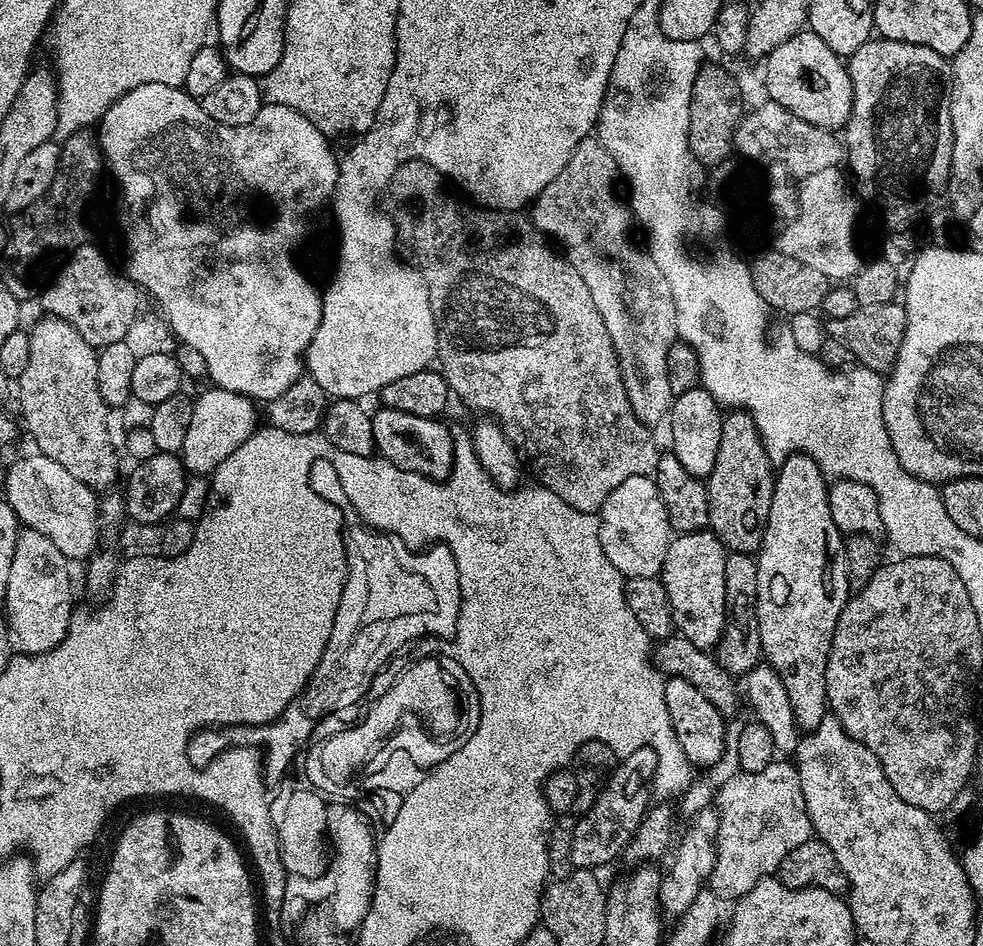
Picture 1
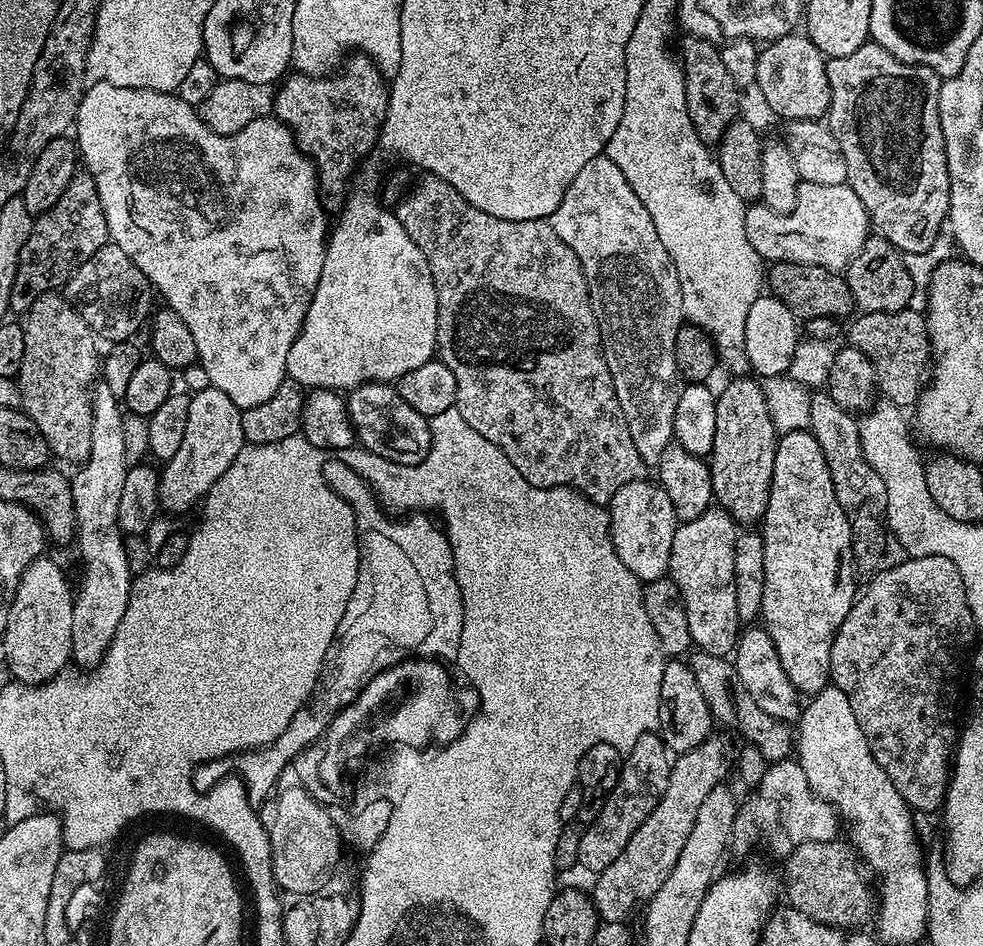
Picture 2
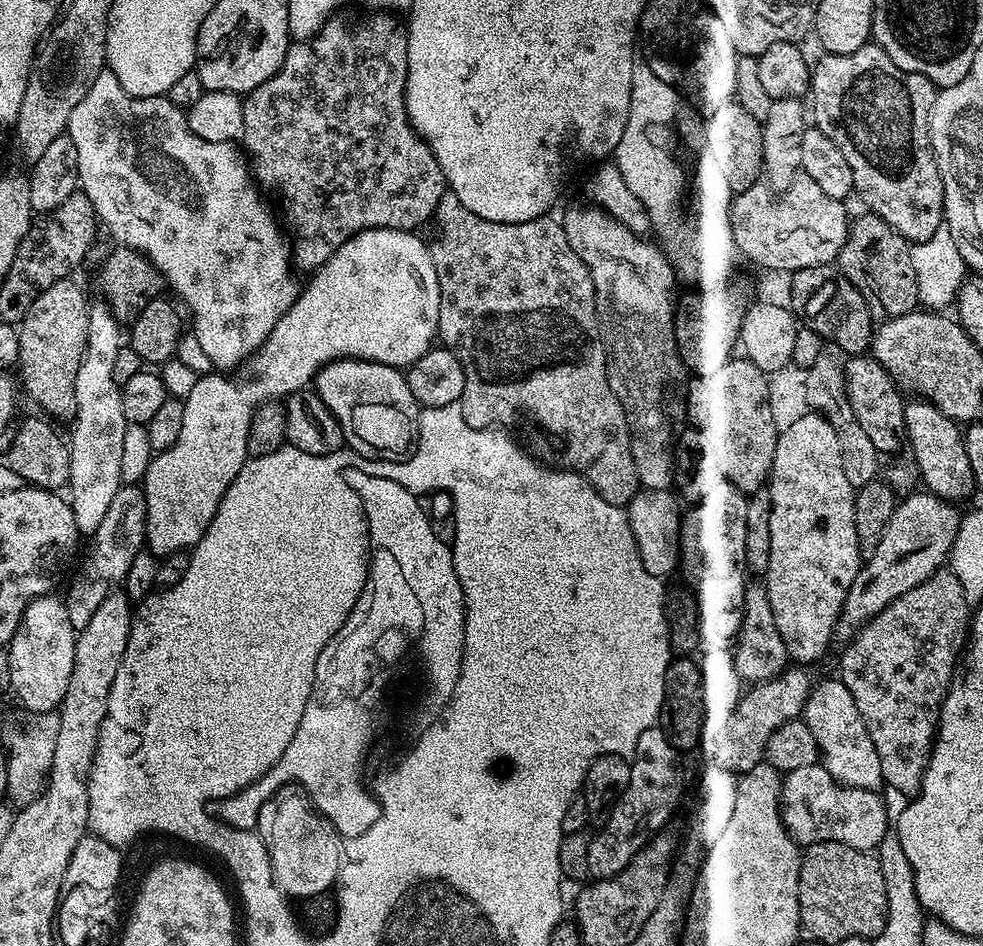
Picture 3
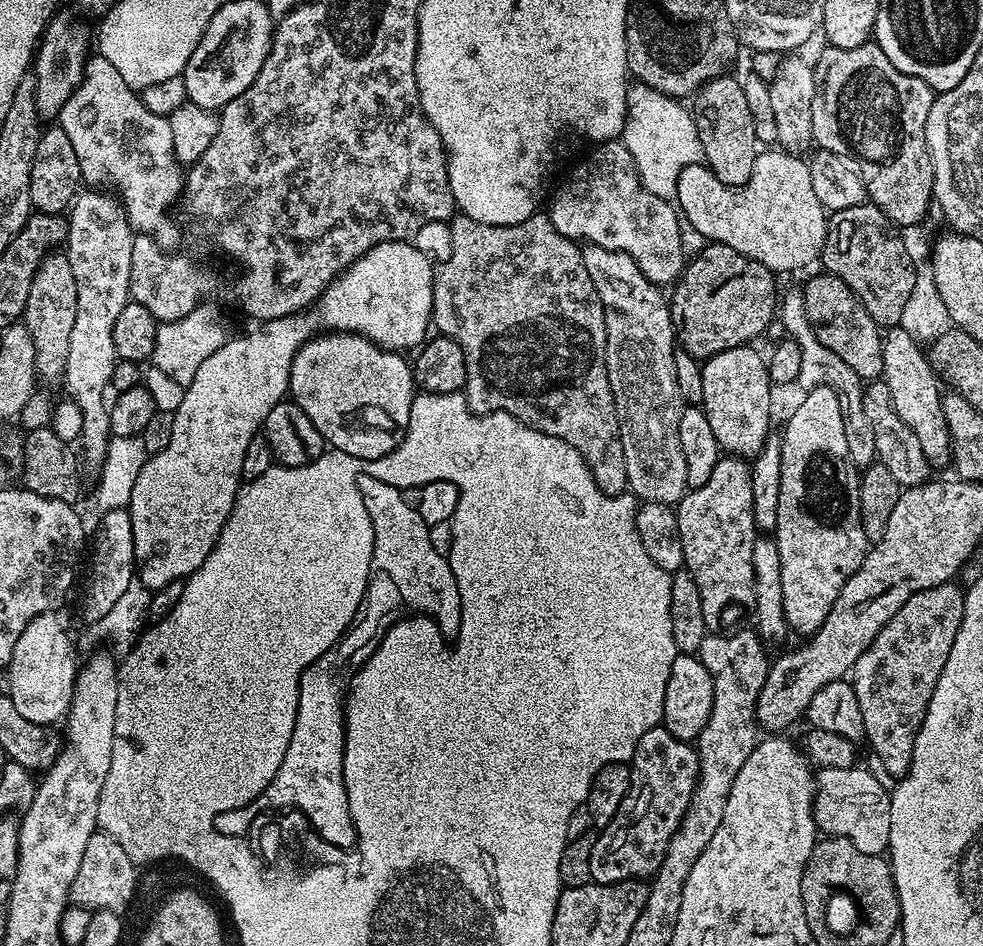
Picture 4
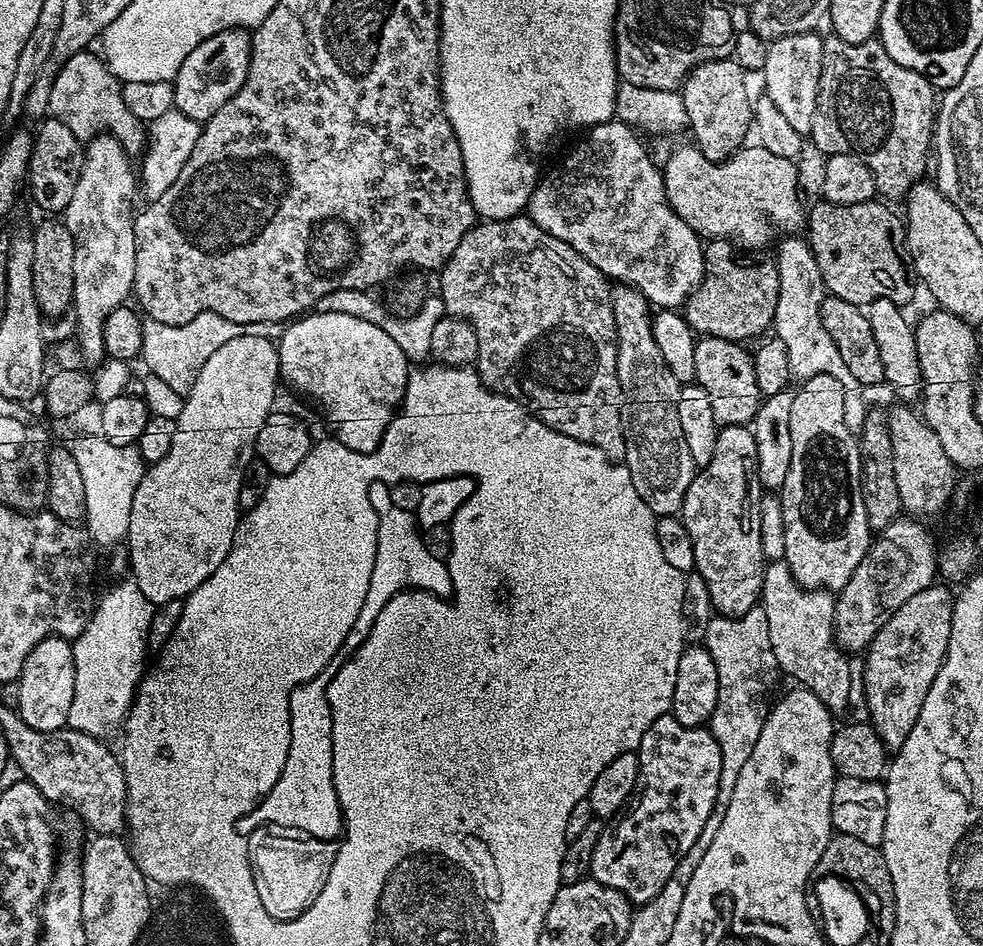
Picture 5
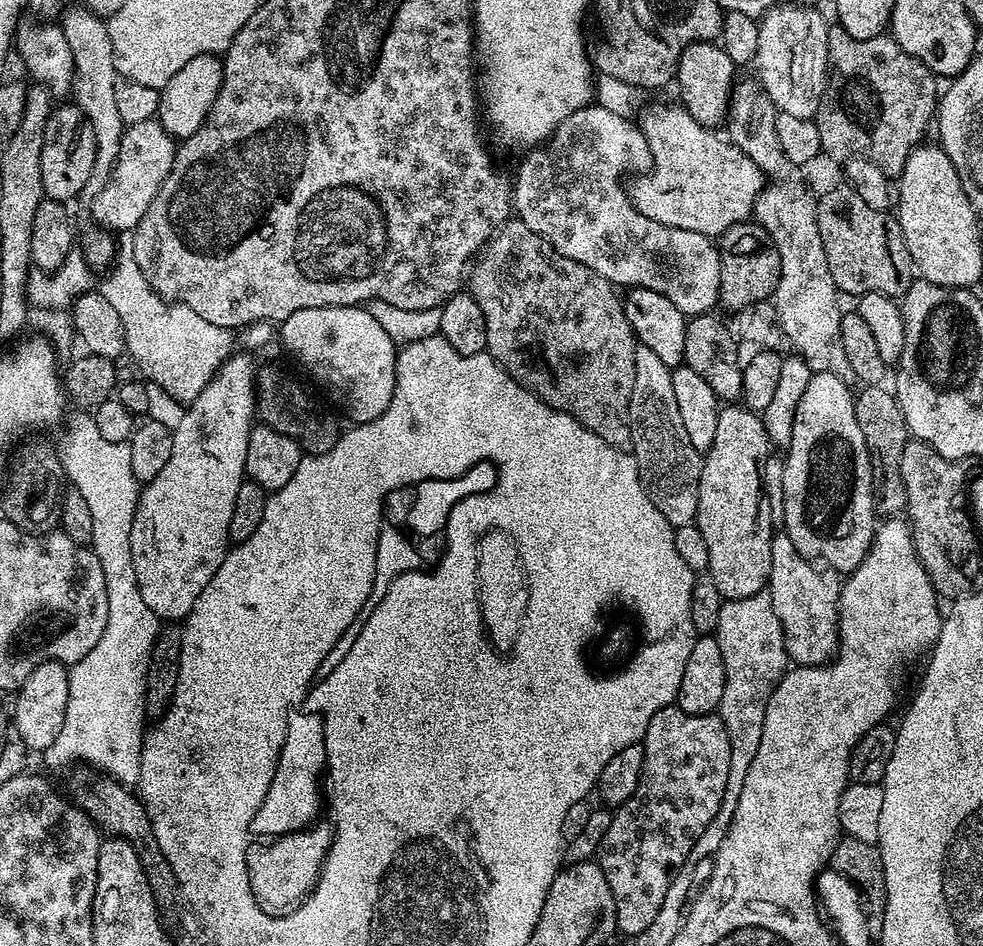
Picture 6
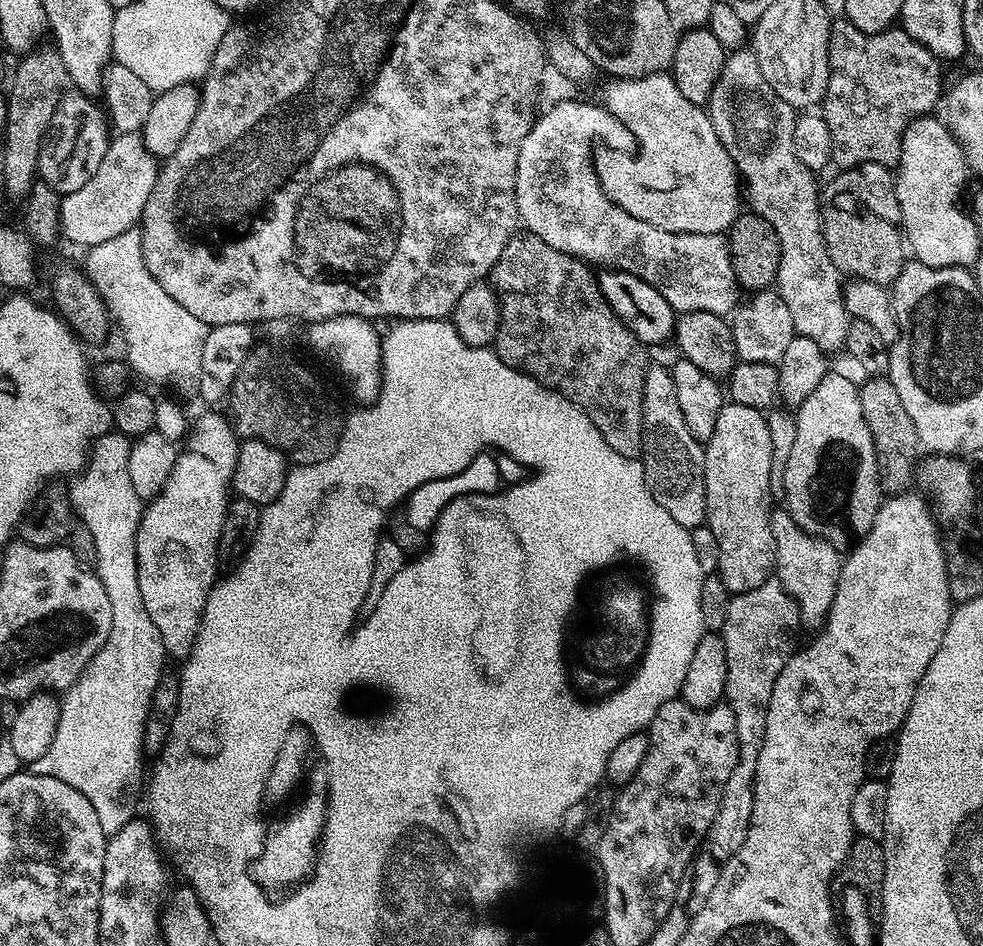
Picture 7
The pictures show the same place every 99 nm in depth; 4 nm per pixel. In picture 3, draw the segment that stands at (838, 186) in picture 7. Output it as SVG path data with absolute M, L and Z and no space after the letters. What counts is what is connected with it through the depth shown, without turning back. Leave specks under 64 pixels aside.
M865 211L848 225L848 237L840 248L840 273L862 294L873 317L885 320L914 312L920 304L918 282L915 281L913 263L910 262L909 241L898 234L882 218Z

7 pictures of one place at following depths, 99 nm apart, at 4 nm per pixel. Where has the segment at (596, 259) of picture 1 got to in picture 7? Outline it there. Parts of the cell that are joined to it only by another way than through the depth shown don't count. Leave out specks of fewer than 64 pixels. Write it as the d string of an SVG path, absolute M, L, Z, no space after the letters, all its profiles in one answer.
M653 363L648 369L642 386L642 463L644 481L653 498L678 522L678 526L686 529L701 527L706 520L706 486L704 485L704 444L695 440L686 430L686 422L682 418L682 409L678 406L678 394L674 394L674 378L667 367Z

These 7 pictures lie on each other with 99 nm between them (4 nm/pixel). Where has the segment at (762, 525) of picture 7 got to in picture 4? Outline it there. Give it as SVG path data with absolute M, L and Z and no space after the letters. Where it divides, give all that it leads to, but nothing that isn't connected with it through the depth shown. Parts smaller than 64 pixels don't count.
M731 454L721 455L720 461L714 466L714 474L710 474L710 482L706 482L702 486L685 491L683 498L679 504L675 505L674 511L676 514L676 521L678 522L678 534L682 538L682 550L684 551L684 567L694 578L694 582L698 582L698 594L702 594L702 614L706 618L709 629L712 630L732 630L737 626L743 625L744 620L753 615L756 607L756 595L754 594L754 542L758 535L758 529L754 522L754 498L750 494L750 482L752 481L752 474L750 471L750 464L747 459Z

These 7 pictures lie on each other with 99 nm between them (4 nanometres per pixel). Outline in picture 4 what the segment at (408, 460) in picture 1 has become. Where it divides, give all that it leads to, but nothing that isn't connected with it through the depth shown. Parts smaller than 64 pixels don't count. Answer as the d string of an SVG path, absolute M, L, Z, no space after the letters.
M332 332L321 333L307 341L300 348L298 354L295 355L294 362L291 363L290 382L288 383L289 395L293 403L297 404L300 409L306 412L306 416L310 418L314 426L317 426L318 432L322 433L325 441L335 450L342 453L350 454L356 460L377 460L379 457L390 453L400 444L408 428L410 418L410 406L416 395L415 373L411 363L408 363L401 357L401 353L393 349L380 348L372 340L366 339L352 332Z

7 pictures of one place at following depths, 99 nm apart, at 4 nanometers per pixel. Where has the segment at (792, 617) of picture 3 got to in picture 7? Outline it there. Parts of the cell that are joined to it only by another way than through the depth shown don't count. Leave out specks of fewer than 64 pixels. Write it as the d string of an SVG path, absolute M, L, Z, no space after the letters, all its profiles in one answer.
M836 370L829 371L822 382L818 382L814 394L810 394L810 398L806 398L806 402L795 409L794 415L798 438L794 438L790 462L786 462L783 503L802 530L830 542L830 546L835 548L851 549L854 541L868 533L870 526L874 526L874 518L882 503L874 438L870 434L870 426L866 426L866 418L862 418L857 381Z

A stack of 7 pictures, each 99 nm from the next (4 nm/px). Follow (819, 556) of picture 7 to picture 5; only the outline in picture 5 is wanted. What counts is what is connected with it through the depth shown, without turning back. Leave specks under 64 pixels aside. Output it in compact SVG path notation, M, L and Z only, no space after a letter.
M773 560L765 567L760 599L766 614L766 626L772 631L774 658L778 658L781 673L785 677L793 676L797 685L811 688L829 712L839 714L846 711L848 699L852 696L852 668L848 665L849 657L836 642L836 596L827 590L803 588L788 564L783 560Z

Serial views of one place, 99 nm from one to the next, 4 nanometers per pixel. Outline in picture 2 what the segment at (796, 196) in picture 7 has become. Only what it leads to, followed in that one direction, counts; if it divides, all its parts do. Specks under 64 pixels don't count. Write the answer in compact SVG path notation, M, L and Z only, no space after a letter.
M827 391L817 392L820 393L811 397L808 423L814 438L818 438L818 446L822 446L822 454L826 454L826 464L830 466L830 482L834 482L834 498L838 498L845 510L883 505L886 498L886 482L882 482L870 462L866 462L857 417L840 406Z

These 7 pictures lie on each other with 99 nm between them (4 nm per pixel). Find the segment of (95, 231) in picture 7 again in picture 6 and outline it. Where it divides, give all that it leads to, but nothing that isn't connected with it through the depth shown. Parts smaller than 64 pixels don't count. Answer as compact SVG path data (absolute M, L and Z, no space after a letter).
M159 119L127 125L112 173L99 192L91 197L92 216L104 230L117 228L117 233L127 233L135 229L136 224L146 214L150 202L158 194L162 182L170 174L176 157L177 141L160 125Z

